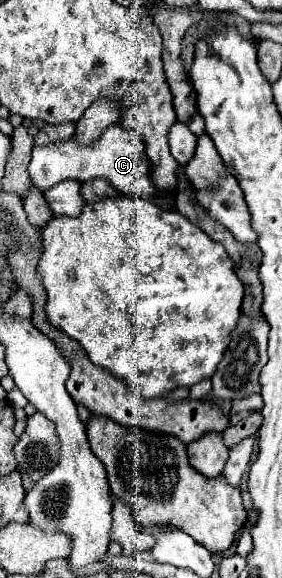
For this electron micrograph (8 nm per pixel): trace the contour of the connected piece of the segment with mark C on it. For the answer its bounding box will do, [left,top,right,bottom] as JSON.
[28,124,156,200]

